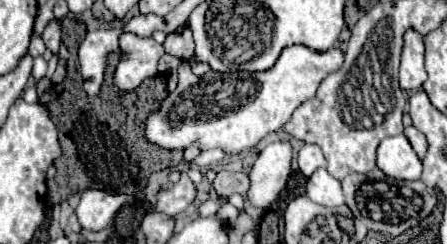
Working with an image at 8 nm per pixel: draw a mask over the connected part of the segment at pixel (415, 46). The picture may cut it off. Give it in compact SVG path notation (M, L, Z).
M407 31L401 57L399 85L403 91L417 91L425 79L427 73L423 69L423 37L415 31Z

